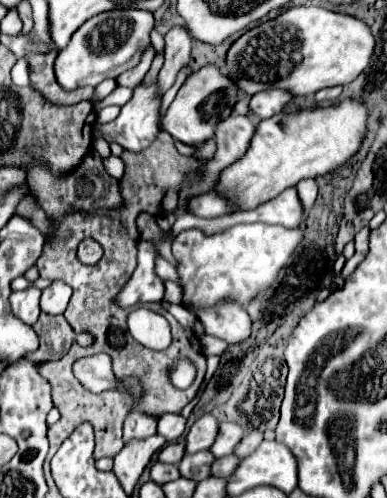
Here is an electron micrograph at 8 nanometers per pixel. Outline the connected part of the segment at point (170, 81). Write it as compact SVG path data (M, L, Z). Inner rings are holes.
M174 27L166 33L166 51L164 51L164 67L158 75L158 89L164 95L176 81L176 75L182 67L188 65L192 39L184 27Z

